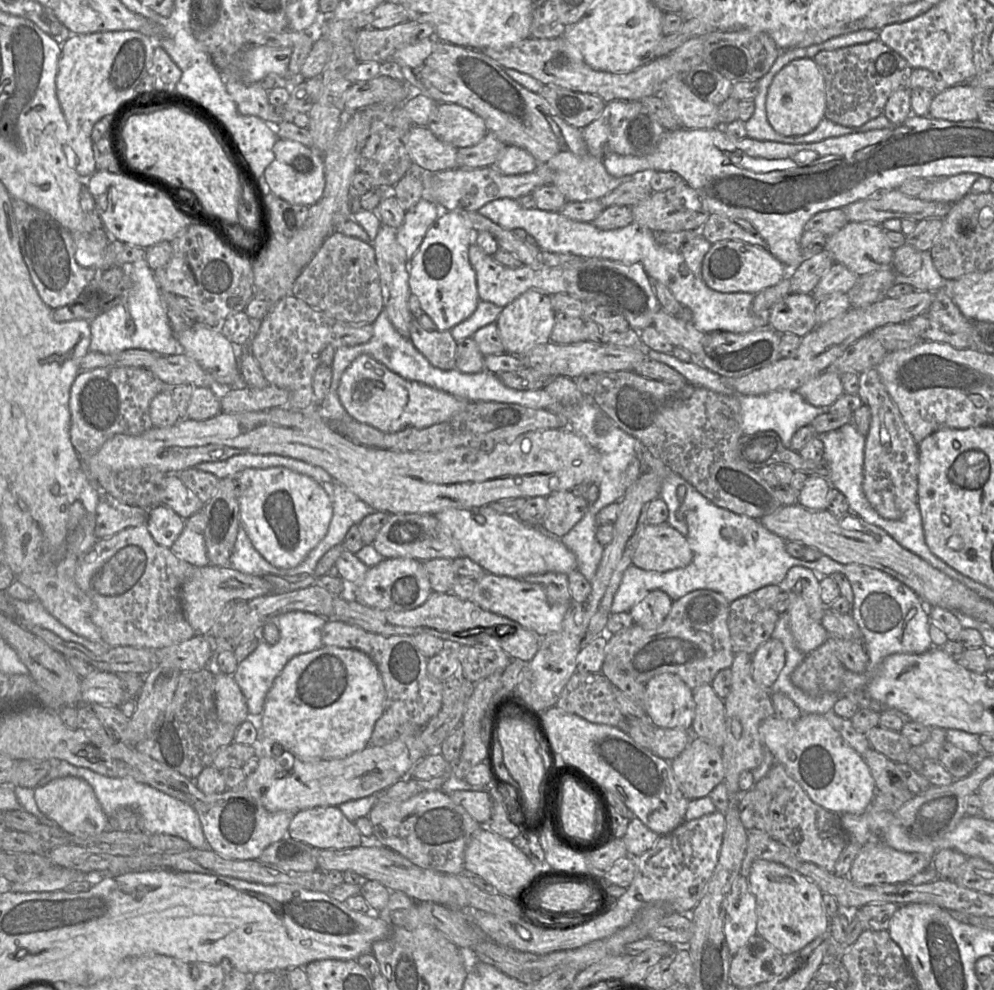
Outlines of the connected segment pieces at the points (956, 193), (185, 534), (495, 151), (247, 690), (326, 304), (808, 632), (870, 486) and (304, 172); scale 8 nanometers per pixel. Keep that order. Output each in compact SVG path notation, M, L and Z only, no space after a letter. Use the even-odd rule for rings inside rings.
M959 173L928 184L919 194L922 200L955 203L971 190L973 182L978 178L975 173Z
M188 524L170 547L171 552L179 559L196 567L209 565L204 536Z
M492 132L477 144L457 150L457 168L483 168L495 164L505 144Z
M306 611L281 614L276 618L280 631L278 642L269 644L260 639L256 649L238 664L231 676L243 693L249 716L256 718L261 715L267 693L274 680L293 657L318 650L323 646L322 631L326 622L322 616Z
M333 231L294 282L291 295L346 324L373 324L384 309L371 242Z
M804 566L791 567L784 579L783 590L789 594L790 603L786 614L795 646L805 655L818 648L828 637L828 631L822 625L822 617L827 609L820 596L820 581L813 570Z
M876 368L859 374L859 392L863 404L871 411L871 423L866 436L863 490L872 507L883 518L896 520L918 498L919 449L907 429L897 405L888 394Z
M280 138L275 142L273 152L274 160L263 174L269 191L290 204L310 207L318 202L325 187L324 153L313 147Z

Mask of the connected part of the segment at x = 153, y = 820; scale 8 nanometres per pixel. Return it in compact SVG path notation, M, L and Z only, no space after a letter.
M56 761L49 773L39 781L37 786L44 786L51 780L72 776L88 782L93 788L98 802L104 813L111 816L122 807L131 807L139 815L137 829L148 834L171 835L180 837L199 850L209 850L210 847L204 837L201 822L196 811L183 801L170 796L148 784L138 782L130 777L108 777L90 769L76 767L66 761Z

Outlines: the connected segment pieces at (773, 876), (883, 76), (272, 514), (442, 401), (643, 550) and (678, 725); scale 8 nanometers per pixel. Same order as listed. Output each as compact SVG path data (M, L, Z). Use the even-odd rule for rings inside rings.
M756 860L747 879L756 900L757 934L784 956L801 950L829 931L830 918L824 909L823 892L802 874L779 863Z
M879 39L841 49L821 51L813 59L825 81L825 117L849 127L860 126L882 114L890 95L907 86L913 71L913 67L899 53Z
M285 467L247 468L228 477L235 480L240 527L246 531L253 547L273 566L285 569L297 566L325 537L333 516L333 505L327 489L313 478Z
M368 354L357 357L343 373L338 387L341 404L349 416L382 432L407 427L426 428L449 420L469 403L428 385L407 380Z
M645 524L632 556L632 565L650 571L666 572L686 567L693 552L686 536L669 524Z
M677 675L655 676L645 684L645 712L655 727L692 731L692 689Z

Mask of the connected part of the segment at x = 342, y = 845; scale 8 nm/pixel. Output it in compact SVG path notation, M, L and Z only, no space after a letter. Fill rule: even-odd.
M338 806L309 808L294 813L287 835L316 849L347 849L361 846L365 839Z

